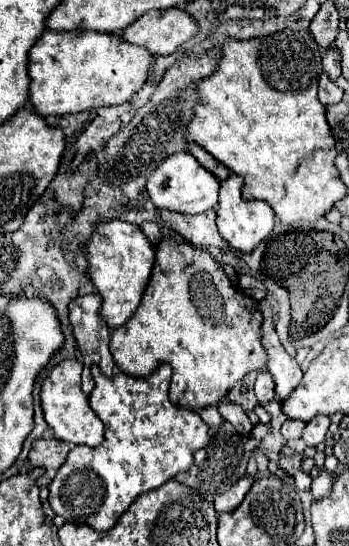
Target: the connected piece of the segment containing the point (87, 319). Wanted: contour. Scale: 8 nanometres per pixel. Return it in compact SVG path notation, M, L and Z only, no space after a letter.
M99 295L75 297L69 303L69 321L77 341L79 357L83 359L83 393L93 391L93 377L89 373L91 363L97 363L99 369L111 377L115 361L109 353L109 329L99 317Z

